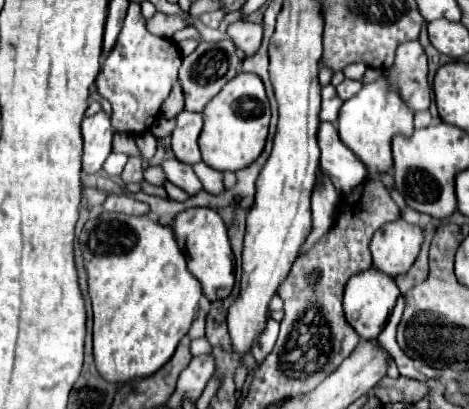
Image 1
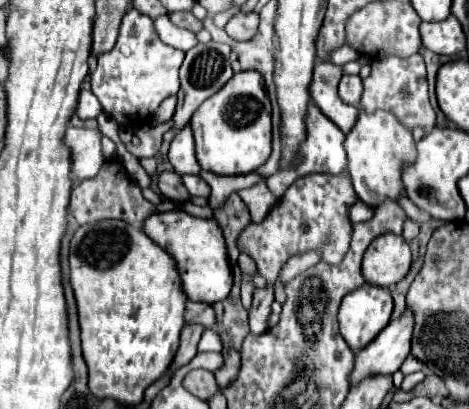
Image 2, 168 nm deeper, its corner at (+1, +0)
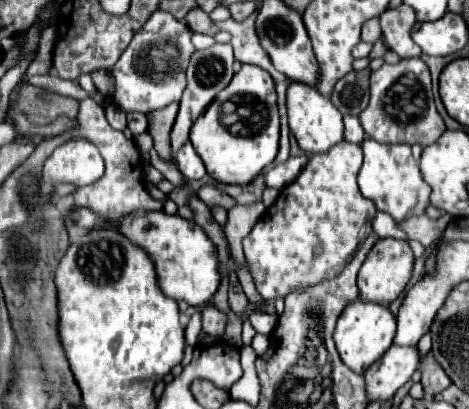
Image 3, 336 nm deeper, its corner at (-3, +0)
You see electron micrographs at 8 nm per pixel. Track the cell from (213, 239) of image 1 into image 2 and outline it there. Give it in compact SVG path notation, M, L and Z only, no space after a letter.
M179 208L167 212L155 212L145 220L143 230L151 240L155 240L163 250L167 250L179 268L183 290L193 302L219 302L223 300L233 286L233 274L227 258L223 230L215 218L197 218Z

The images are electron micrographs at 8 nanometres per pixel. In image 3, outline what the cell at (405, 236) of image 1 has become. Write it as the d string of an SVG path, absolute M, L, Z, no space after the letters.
M383 238L373 244L369 250L359 276L357 276L357 288L359 298L363 302L377 302L377 304L391 304L407 286L413 270L413 252L407 242L395 240L395 238Z

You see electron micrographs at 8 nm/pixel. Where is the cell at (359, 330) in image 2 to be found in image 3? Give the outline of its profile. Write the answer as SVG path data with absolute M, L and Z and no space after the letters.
M355 300L345 308L343 316L339 316L337 320L333 334L343 364L351 368L355 374L363 374L369 368L369 364L379 360L383 352L393 344L393 338L395 338L395 316L389 312L389 308L383 304L371 304L361 300Z

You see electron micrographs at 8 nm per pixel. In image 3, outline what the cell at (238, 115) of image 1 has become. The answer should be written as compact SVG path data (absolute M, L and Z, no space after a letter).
M243 64L227 88L223 88L209 108L191 128L191 144L201 156L207 174L223 184L249 184L269 166L279 150L279 112L275 84L269 72Z

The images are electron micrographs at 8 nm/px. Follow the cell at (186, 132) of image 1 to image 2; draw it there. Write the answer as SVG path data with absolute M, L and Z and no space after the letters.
M191 124L183 126L169 148L169 162L179 174L199 174L201 166L195 158L195 142L193 142L193 130Z

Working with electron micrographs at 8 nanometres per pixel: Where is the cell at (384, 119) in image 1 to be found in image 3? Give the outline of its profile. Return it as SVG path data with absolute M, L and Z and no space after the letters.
M365 138L363 148L363 166L359 172L359 188L361 194L369 200L375 202L377 210L387 212L389 216L393 216L397 222L403 222L407 218L413 216L423 216L425 208L429 206L429 194L431 188L425 184L421 170L415 162L415 158L411 156L411 146L407 144L379 144L375 140Z

